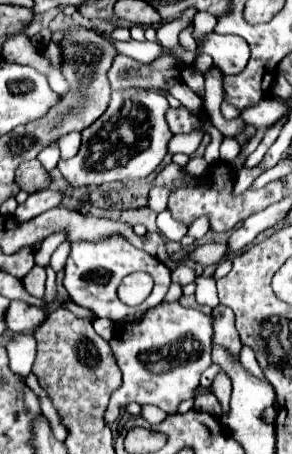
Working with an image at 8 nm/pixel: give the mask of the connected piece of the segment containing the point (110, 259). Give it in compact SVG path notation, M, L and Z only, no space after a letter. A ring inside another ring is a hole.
M113 234L113 236L103 238L99 242L71 242L71 252L69 252L69 258L67 258L64 267L63 285L67 288L67 292L75 304L95 312L99 318L109 318L113 322L119 322L127 316L133 316L133 314L143 312L147 308L153 308L163 302L163 298L169 290L169 284L171 284L169 268L163 262L159 262L157 258L153 258L151 254L137 250L133 244L129 244L119 234ZM135 270L143 270L143 272L151 274L151 278L155 280L155 288L143 304L129 308L119 300L117 286L121 284L121 280L127 274L131 274Z

